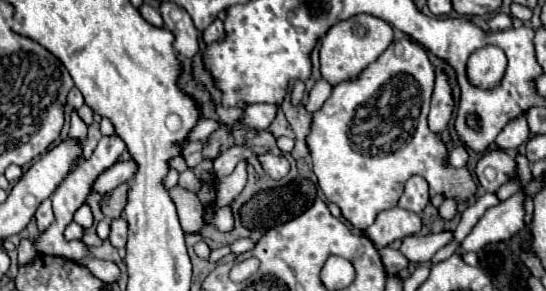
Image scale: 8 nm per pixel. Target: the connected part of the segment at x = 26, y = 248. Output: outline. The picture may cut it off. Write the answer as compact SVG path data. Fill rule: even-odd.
M23 239L21 243L19 243L19 247L17 247L17 251L19 251L19 267L23 267L23 265L29 265L29 263L33 263L35 259L37 259L37 249L35 249L35 245L31 243L31 241L27 241L27 239Z

